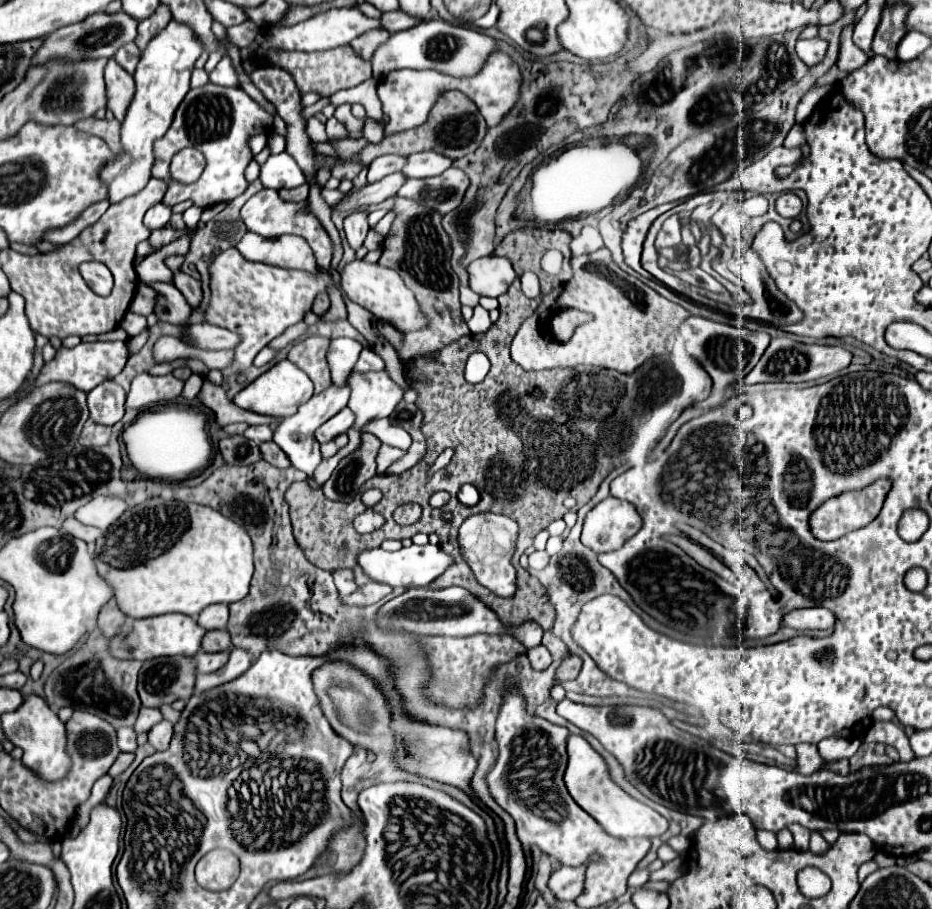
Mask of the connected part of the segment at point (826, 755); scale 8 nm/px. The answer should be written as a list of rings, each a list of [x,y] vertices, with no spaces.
[[[830,737],[822,739],[817,744],[818,751],[822,759],[832,761],[832,759],[844,759],[852,757],[858,751],[862,741],[859,739],[842,739],[842,737]]]

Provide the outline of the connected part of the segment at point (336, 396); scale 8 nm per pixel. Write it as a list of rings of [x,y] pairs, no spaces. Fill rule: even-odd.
[[[332,383],[326,391],[314,395],[308,403],[304,403],[304,405],[298,409],[298,413],[294,413],[292,417],[286,417],[286,419],[276,427],[272,441],[288,455],[288,459],[292,461],[292,465],[298,467],[300,471],[304,471],[308,477],[314,475],[316,467],[318,467],[320,461],[322,461],[320,443],[318,443],[316,437],[314,437],[316,427],[322,425],[324,421],[328,421],[328,419],[330,419],[332,415],[336,415],[340,409],[344,409],[346,403],[348,403],[348,399],[350,399],[350,387],[348,387],[348,383],[344,383],[342,387],[334,387],[334,383]]]

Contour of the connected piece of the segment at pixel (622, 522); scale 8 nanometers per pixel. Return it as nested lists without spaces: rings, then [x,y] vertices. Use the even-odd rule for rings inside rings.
[[[606,497],[588,511],[582,529],[582,543],[596,553],[606,553],[624,545],[626,539],[638,533],[642,519],[638,511],[616,497]]]

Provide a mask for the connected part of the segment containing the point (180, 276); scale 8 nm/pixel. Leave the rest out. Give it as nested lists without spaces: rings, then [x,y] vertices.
[[[174,271],[174,285],[178,287],[178,291],[186,297],[186,301],[196,307],[202,299],[202,289],[200,289],[200,281],[196,281],[194,277],[182,273],[182,271]]]

